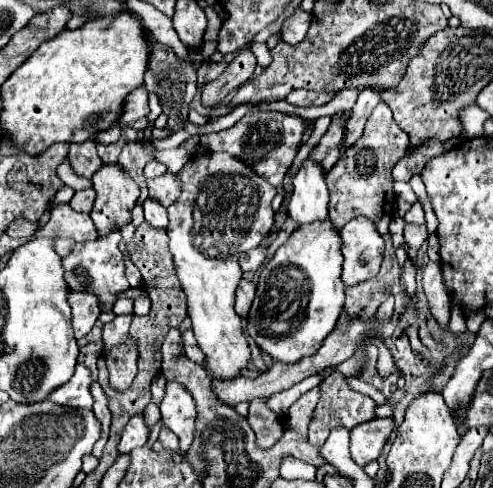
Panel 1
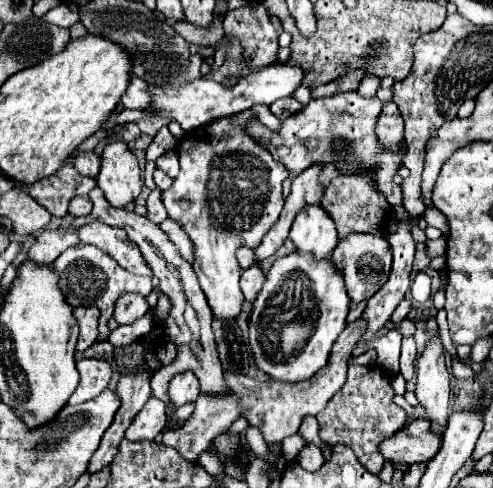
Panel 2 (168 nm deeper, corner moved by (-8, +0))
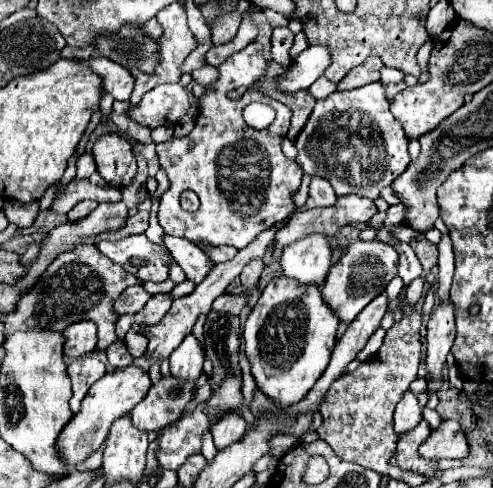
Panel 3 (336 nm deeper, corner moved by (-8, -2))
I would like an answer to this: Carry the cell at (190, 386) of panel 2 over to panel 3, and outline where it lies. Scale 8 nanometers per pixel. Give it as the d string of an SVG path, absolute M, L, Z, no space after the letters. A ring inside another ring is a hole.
M188 334L182 344L170 354L170 370L174 376L182 380L196 380L200 378L204 362L202 344L194 334Z

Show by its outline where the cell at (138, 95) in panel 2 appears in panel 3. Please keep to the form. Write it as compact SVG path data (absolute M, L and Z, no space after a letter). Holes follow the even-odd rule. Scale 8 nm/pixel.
M104 56L90 58L88 66L94 74L98 74L102 78L102 88L106 92L110 92L116 100L130 100L130 94L134 88L134 78L124 66L112 62Z

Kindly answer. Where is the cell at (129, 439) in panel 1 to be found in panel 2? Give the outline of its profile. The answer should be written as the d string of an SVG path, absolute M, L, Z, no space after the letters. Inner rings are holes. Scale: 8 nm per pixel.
M154 396L144 404L144 408L136 414L134 422L130 424L126 438L130 442L142 442L142 440L154 440L160 430L166 424L166 406L156 400Z

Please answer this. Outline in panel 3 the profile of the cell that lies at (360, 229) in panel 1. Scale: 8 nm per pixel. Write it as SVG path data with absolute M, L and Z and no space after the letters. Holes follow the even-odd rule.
M356 240L346 248L346 254L340 258L338 264L334 264L328 272L328 278L322 286L322 298L328 304L328 308L336 314L336 318L344 324L350 324L368 302L372 302L388 282L398 274L398 252L392 244L384 244L380 240L364 242Z

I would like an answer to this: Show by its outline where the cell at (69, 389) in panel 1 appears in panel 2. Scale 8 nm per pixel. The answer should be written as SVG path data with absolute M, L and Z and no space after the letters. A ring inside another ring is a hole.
M84 358L84 360L78 360L76 366L80 372L80 384L70 396L68 404L80 404L100 396L108 388L108 380L112 376L112 368L106 360Z

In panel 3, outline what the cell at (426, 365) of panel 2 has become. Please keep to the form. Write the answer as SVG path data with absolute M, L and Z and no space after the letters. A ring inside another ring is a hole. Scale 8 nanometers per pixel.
M442 300L436 304L436 308L428 320L426 366L428 366L428 372L432 374L428 392L440 390L440 370L446 364L446 356L454 344L454 336L456 336L454 308L452 308L450 300Z

